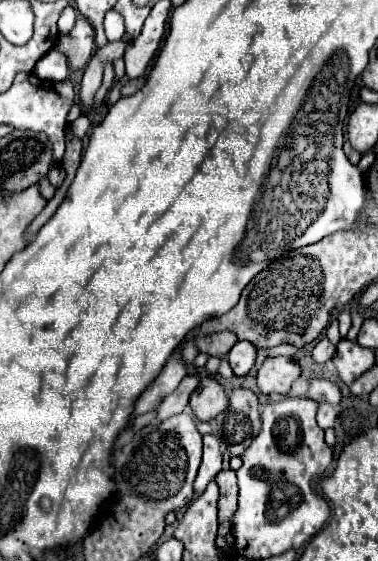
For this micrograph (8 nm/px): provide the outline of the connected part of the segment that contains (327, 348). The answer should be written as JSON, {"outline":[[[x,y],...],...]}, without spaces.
{"outline":[[[321,336],[321,340],[319,340],[317,346],[313,348],[313,358],[315,358],[315,362],[323,364],[323,362],[331,360],[333,354],[335,354],[335,346],[327,340],[327,336]]]}

